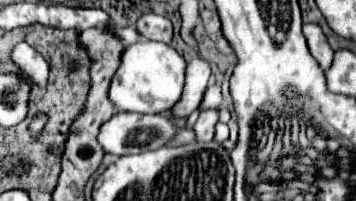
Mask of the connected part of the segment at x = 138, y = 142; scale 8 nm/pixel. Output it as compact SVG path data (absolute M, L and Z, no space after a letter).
M116 113L110 123L104 123L98 135L100 145L106 153L130 155L138 151L154 151L164 147L178 127L172 117L166 115L138 115L138 113Z

